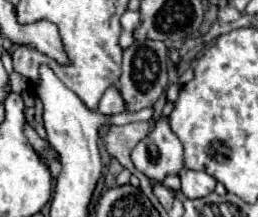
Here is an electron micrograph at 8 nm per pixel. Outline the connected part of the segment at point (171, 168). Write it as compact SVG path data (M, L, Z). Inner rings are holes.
M159 118L155 130L133 148L131 162L151 182L163 182L167 176L179 174L183 170L183 146L181 146L179 138L169 130L169 120L167 118Z

